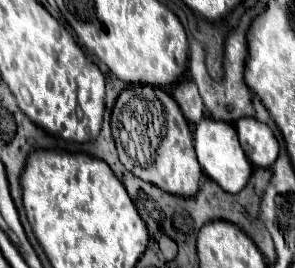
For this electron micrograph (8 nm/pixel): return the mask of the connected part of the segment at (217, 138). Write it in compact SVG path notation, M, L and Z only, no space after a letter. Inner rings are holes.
M202 118L202 122L198 122L198 126L194 130L194 148L196 148L198 162L200 162L202 170L206 172L206 176L210 180L214 180L222 190L236 194L246 186L246 182L252 174L252 166L238 142L236 130L230 124L218 122L212 118Z

